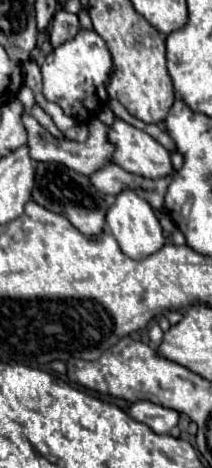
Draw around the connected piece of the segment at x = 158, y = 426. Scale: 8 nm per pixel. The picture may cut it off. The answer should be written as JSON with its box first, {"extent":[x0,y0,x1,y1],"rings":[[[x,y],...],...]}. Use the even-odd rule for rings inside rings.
{"extent":[125,400,179,434],"rings":[[[147,400],[131,402],[125,410],[133,420],[145,422],[157,434],[169,434],[171,428],[177,426],[177,422],[179,422],[179,412],[163,408],[159,404],[147,402]]]}

